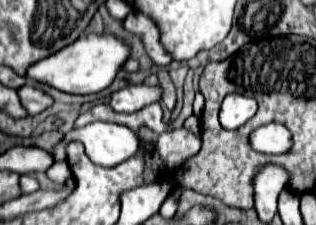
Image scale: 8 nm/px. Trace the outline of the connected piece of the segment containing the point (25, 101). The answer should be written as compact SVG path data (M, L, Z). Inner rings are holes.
M22 85L18 89L18 97L20 97L20 103L24 105L24 109L28 111L28 115L36 115L54 103L46 93L36 89L34 85Z

